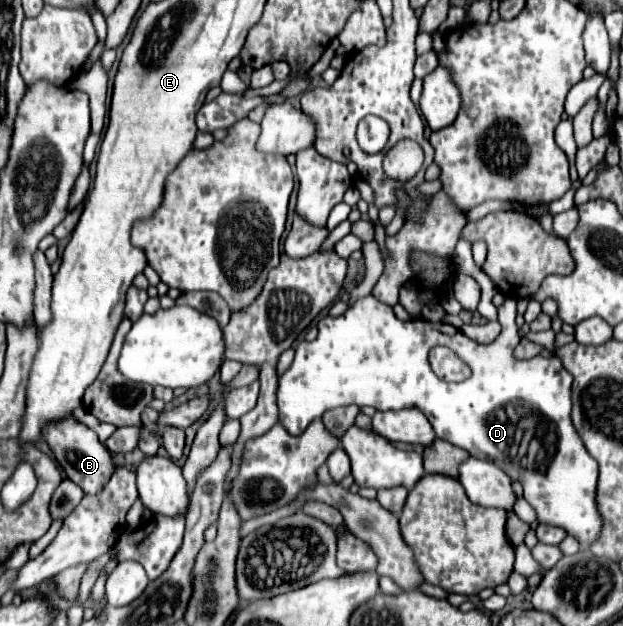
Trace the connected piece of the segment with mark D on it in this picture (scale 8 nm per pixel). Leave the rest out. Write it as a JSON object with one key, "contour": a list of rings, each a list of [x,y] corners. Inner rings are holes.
{"contour":[[[373,295],[363,296],[363,298],[357,298],[353,302],[353,306],[347,308],[347,312],[343,316],[337,316],[337,318],[323,318],[319,322],[319,336],[313,340],[313,342],[301,342],[297,348],[295,348],[295,360],[293,364],[289,366],[289,370],[279,378],[279,388],[277,388],[277,406],[279,406],[279,424],[293,436],[299,436],[313,420],[321,418],[323,412],[331,410],[331,408],[339,408],[339,406],[349,406],[349,404],[357,404],[357,406],[373,406],[375,410],[403,410],[403,408],[419,408],[427,420],[431,422],[437,438],[443,438],[443,440],[449,440],[451,444],[467,450],[469,454],[477,456],[477,458],[485,458],[485,460],[491,460],[495,462],[497,466],[503,468],[503,472],[511,478],[511,480],[519,480],[525,494],[523,498],[535,508],[537,512],[537,522],[543,522],[543,524],[551,524],[551,526],[561,526],[567,530],[569,536],[573,536],[575,540],[579,540],[581,548],[583,550],[589,550],[591,544],[599,538],[601,534],[601,526],[603,526],[603,518],[597,510],[597,462],[585,452],[585,446],[581,442],[581,438],[577,436],[579,432],[575,430],[573,422],[571,422],[571,384],[573,384],[573,376],[563,368],[561,360],[557,356],[553,358],[543,358],[543,356],[535,356],[531,360],[517,360],[511,356],[513,348],[519,344],[519,334],[517,334],[517,324],[515,324],[515,314],[517,314],[517,300],[515,298],[509,298],[505,296],[505,302],[499,306],[499,322],[503,326],[501,334],[497,336],[495,342],[487,344],[487,346],[481,346],[473,340],[469,340],[467,336],[463,336],[461,330],[449,326],[449,324],[443,324],[443,322],[429,322],[429,320],[399,320],[395,314],[393,314],[393,308],[375,300]],[[433,346],[451,346],[451,350],[455,350],[455,354],[471,368],[471,378],[463,380],[463,382],[441,382],[429,362],[427,362],[427,354]]]}

